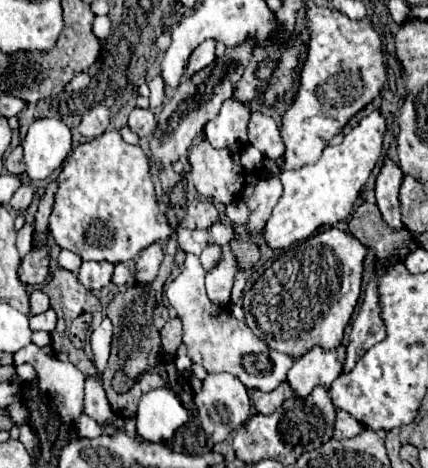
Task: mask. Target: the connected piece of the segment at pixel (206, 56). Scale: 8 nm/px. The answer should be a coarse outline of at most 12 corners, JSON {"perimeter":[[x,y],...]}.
{"perimeter":[[216,40],[204,42],[192,52],[186,74],[196,74],[216,60]]}

